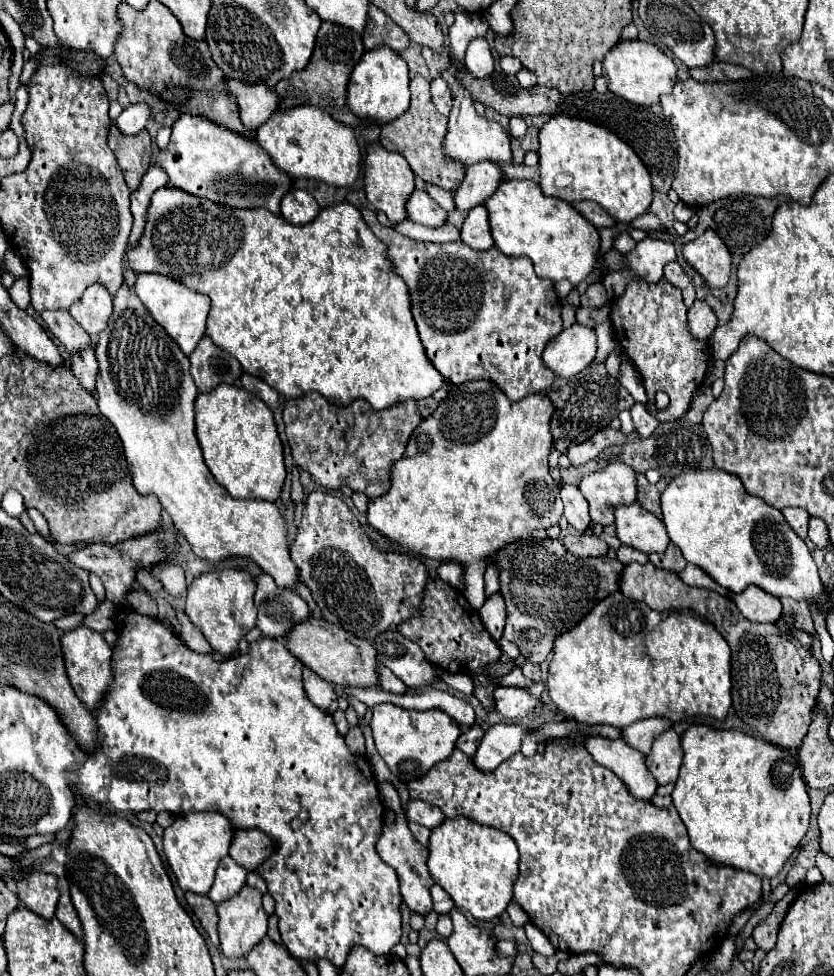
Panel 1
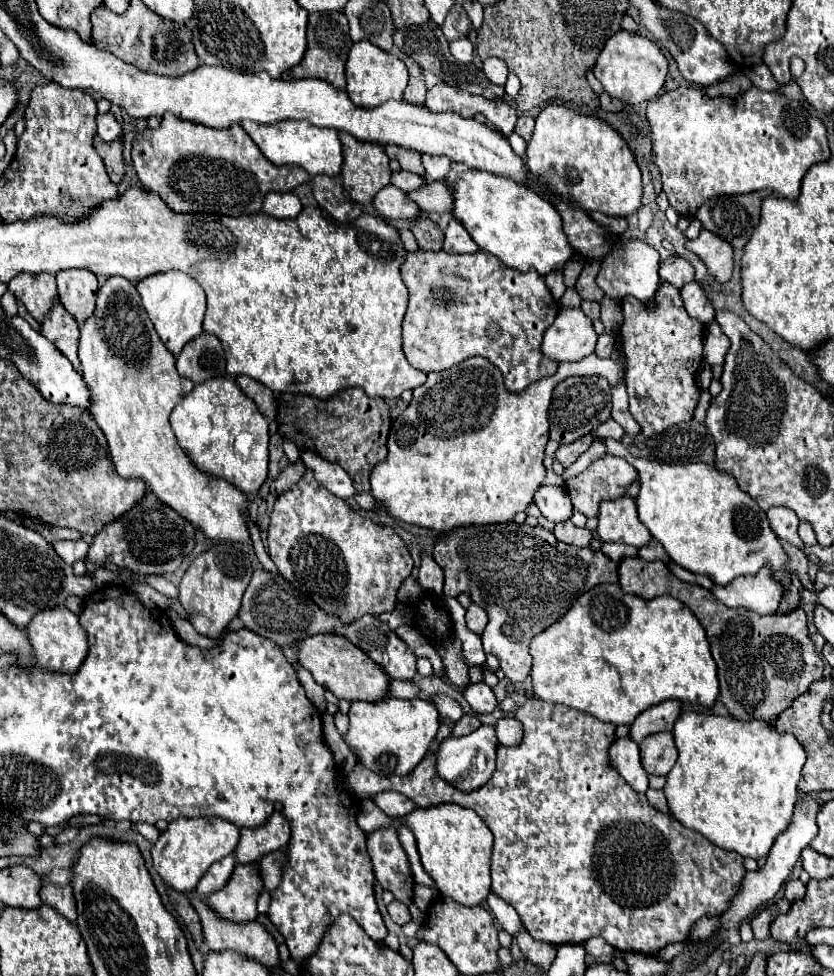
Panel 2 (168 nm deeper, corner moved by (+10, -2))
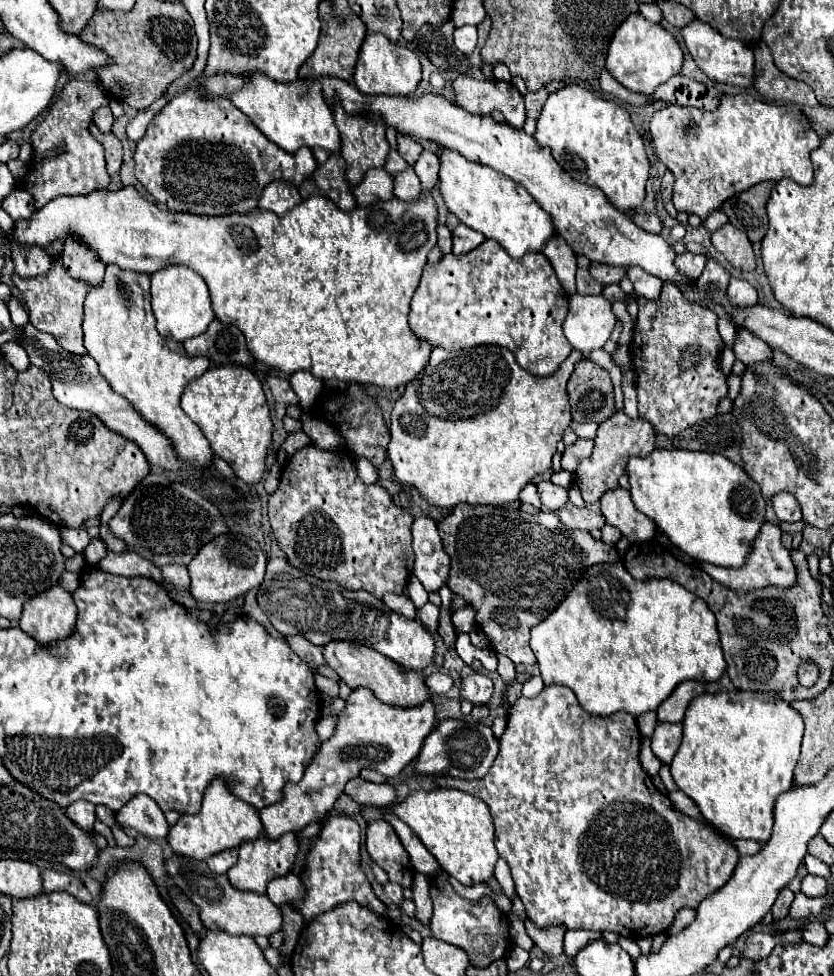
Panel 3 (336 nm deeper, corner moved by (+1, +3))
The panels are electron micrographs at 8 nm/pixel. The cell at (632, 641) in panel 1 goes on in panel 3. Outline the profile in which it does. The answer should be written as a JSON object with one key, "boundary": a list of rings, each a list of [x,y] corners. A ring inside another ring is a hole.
{"boundary":[[[622,563],[586,569],[558,609],[532,629],[530,647],[538,659],[544,685],[570,687],[588,713],[602,717],[616,711],[626,711],[634,717],[656,711],[682,681],[712,683],[726,671],[716,617],[708,605],[676,581],[636,581]]]}

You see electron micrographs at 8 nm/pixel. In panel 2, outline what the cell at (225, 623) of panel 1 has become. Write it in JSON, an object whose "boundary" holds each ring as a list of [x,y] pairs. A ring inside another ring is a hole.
{"boundary":[[[215,542],[211,550],[191,560],[181,578],[179,602],[187,610],[189,622],[195,626],[195,630],[207,638],[217,638],[241,608],[243,592],[253,574],[253,562],[243,550],[245,546],[239,542]]]}

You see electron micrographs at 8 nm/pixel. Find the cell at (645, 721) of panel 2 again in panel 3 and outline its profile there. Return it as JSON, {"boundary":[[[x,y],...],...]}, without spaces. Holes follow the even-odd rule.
{"boundary":[[[684,681],[674,693],[656,709],[660,723],[682,723],[688,703],[704,693],[704,685],[698,681]]]}

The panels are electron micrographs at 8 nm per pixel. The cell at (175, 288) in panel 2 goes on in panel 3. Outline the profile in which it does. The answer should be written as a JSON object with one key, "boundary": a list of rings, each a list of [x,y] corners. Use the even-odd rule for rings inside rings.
{"boundary":[[[172,265],[152,275],[152,309],[158,323],[158,333],[178,343],[202,335],[214,319],[206,281],[186,265]]]}

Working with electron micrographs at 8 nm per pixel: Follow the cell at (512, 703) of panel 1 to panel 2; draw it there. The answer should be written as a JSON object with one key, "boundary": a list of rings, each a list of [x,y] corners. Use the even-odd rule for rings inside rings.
{"boundary":[[[483,682],[469,684],[463,690],[463,696],[469,702],[469,706],[479,714],[489,714],[489,712],[493,712],[497,708],[497,700],[495,700],[493,690]]]}

